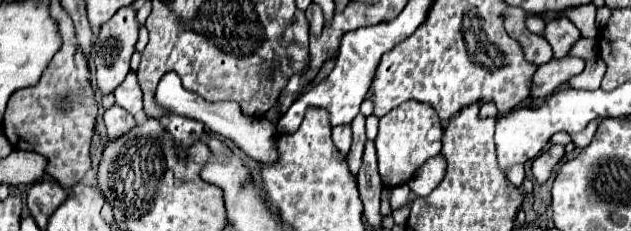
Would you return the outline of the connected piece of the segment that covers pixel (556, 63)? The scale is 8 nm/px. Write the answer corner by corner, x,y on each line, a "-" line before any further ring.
562,57
562,59
552,59
544,65
534,75
534,87
532,87
532,97
548,97
564,85
570,77
582,73
584,69
584,59
580,57

